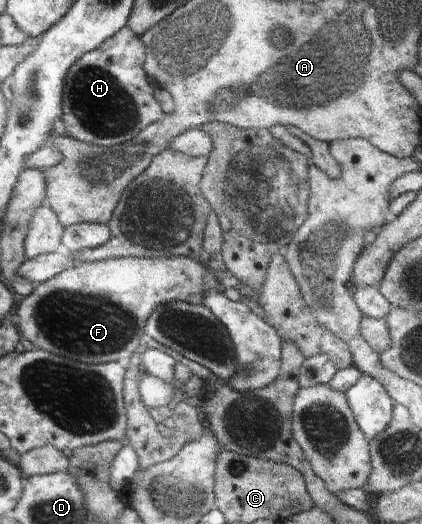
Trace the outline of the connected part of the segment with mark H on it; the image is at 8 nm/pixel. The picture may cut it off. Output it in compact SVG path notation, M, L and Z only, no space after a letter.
M123 26L114 36L106 39L98 48L83 54L69 68L62 87L61 115L66 134L99 147L111 148L122 144L138 134L145 126L159 121L163 116L161 104L152 96L143 64L146 51L143 40L128 26Z

